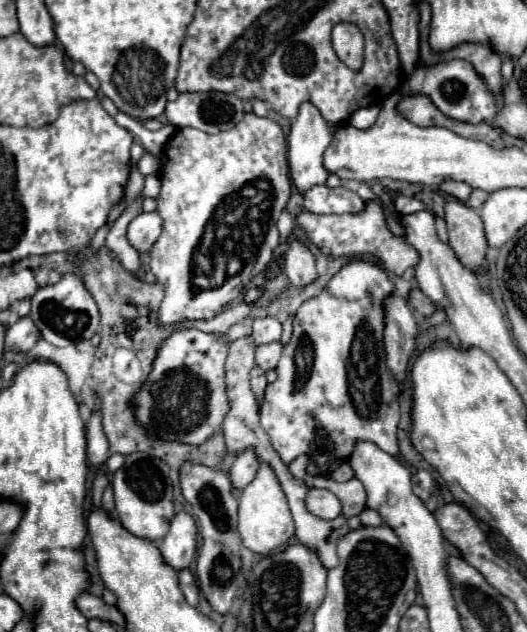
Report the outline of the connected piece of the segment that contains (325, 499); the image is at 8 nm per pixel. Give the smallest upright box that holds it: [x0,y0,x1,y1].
[305,488,341,520]

